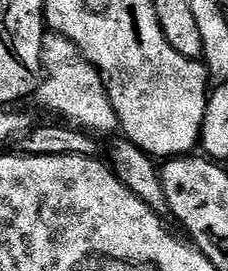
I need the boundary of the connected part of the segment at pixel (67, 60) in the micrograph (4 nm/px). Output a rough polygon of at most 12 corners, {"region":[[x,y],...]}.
{"region":[[43,36],[41,106],[100,136],[120,130],[99,71]]}

